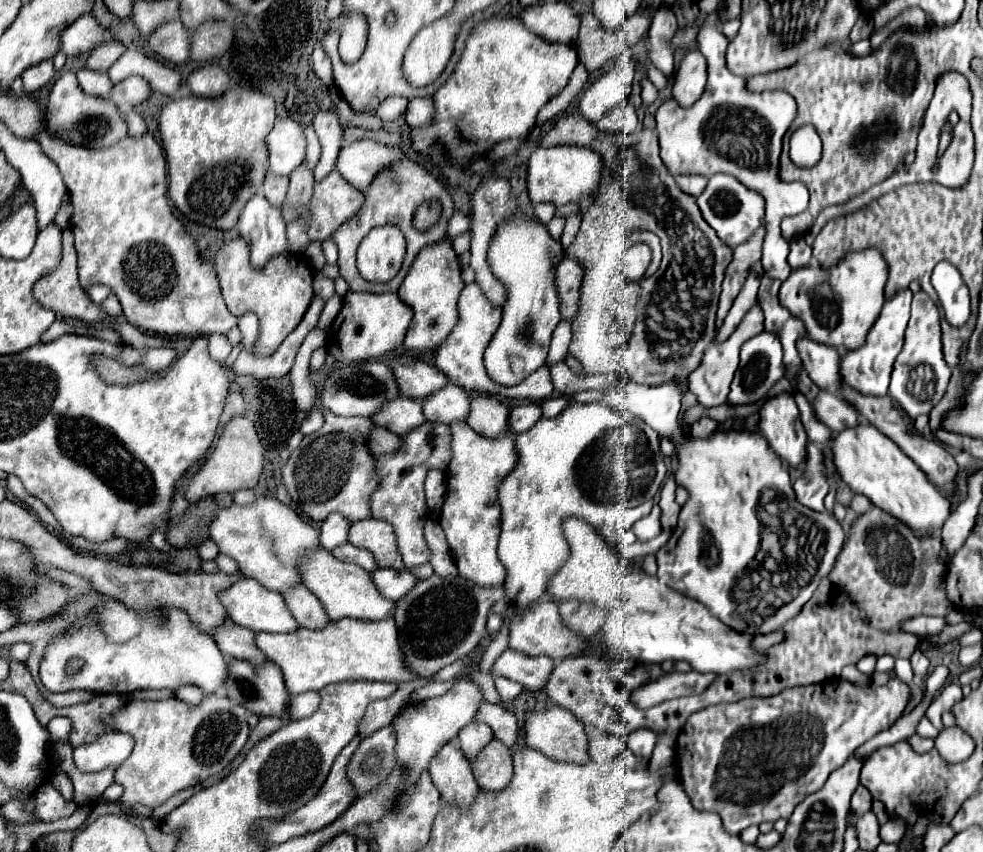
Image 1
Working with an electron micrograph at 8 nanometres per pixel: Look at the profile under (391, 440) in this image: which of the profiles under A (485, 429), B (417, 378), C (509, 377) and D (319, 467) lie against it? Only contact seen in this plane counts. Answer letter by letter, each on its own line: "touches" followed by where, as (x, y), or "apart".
A: apart
B: apart
C: apart
D: touches (366, 442)

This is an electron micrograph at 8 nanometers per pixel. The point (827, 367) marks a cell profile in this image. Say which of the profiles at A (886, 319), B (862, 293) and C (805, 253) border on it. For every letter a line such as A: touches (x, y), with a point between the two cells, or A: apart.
A: touches (839, 367)
B: touches (823, 343)
C: apart

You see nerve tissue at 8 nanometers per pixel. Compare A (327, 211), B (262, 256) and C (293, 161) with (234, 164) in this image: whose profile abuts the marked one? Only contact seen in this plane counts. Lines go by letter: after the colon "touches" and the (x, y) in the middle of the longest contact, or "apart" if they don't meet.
A: apart
B: touches (243, 209)
C: touches (267, 145)

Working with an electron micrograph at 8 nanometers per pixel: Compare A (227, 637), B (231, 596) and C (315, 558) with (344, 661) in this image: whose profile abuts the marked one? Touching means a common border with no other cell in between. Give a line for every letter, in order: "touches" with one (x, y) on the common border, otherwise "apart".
A: touches (257, 647)
B: touches (276, 632)
C: touches (361, 618)

